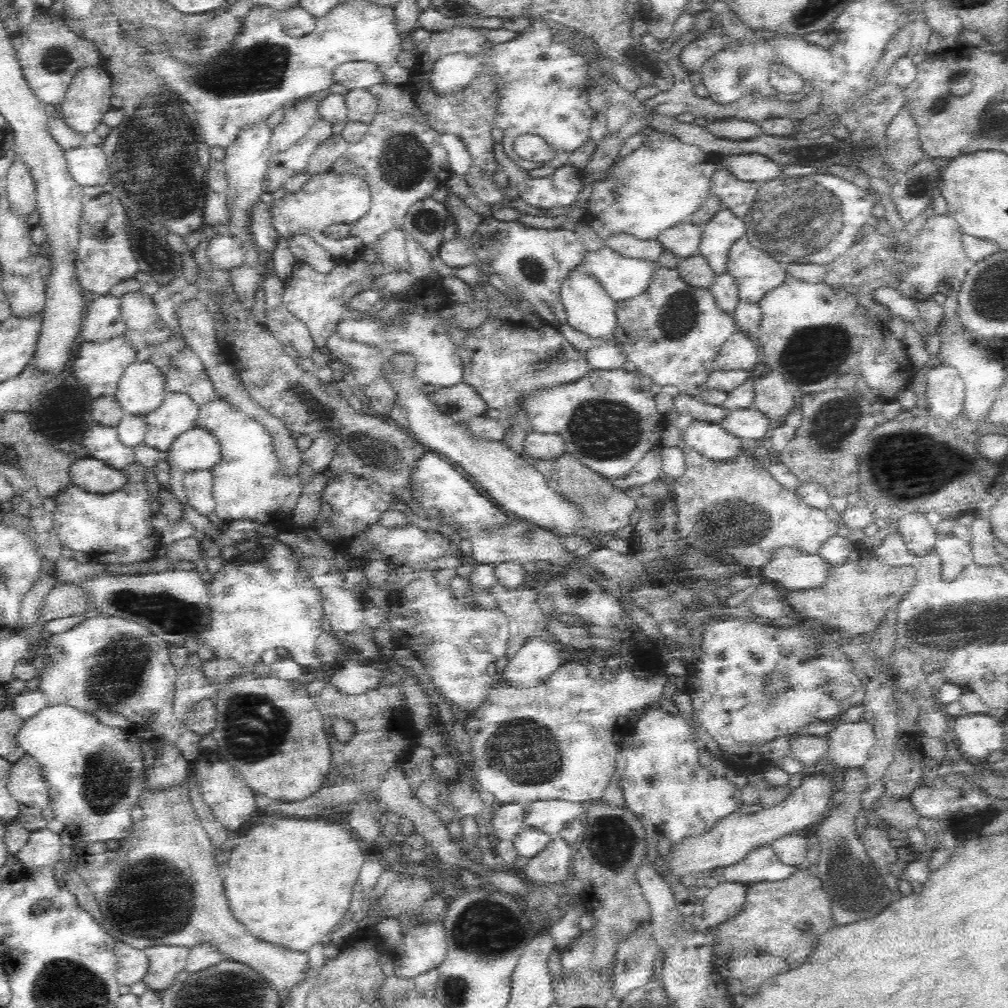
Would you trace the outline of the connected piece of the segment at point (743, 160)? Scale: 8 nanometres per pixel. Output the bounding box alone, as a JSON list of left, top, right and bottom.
[724,154,782,184]

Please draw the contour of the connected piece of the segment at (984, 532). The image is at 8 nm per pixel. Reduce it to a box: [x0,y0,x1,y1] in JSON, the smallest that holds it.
[969,512,1002,566]

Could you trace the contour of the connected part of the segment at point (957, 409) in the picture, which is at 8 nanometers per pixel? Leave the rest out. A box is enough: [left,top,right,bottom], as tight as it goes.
[924,364,965,422]

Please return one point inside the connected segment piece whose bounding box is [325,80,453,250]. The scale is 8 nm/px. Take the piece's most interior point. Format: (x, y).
(402, 159)

